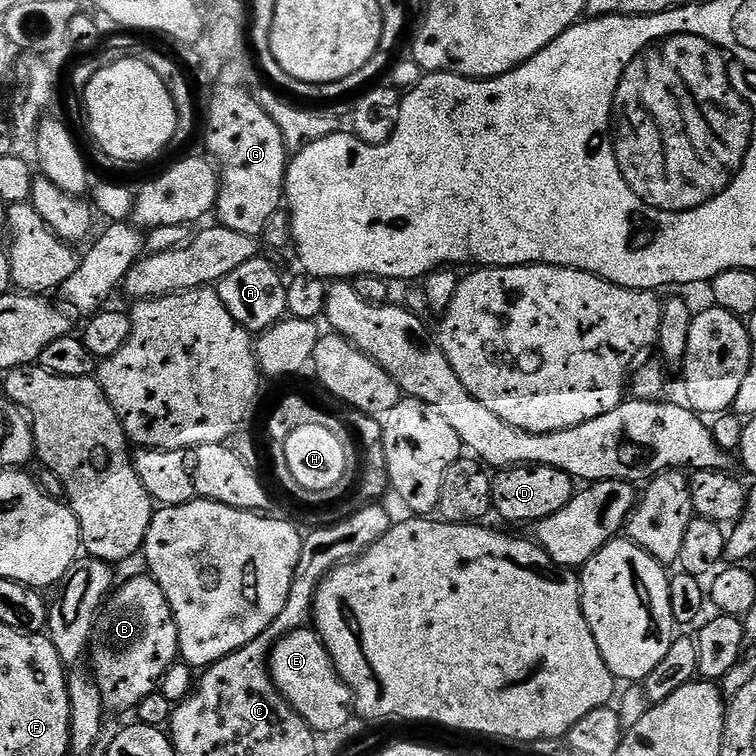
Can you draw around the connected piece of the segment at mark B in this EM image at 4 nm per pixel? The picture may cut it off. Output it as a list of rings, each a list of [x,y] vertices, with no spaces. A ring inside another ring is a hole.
[[[147,574],[141,576],[132,576],[124,585],[117,587],[112,595],[108,597],[101,613],[94,633],[94,639],[90,645],[90,660],[92,656],[92,668],[90,667],[90,675],[95,680],[98,690],[102,694],[102,702],[105,709],[109,713],[112,712],[128,712],[131,713],[142,702],[142,698],[146,698],[151,692],[157,691],[160,687],[160,680],[166,674],[166,670],[170,670],[170,666],[177,663],[180,654],[180,647],[178,646],[178,626],[174,614],[170,610],[170,602],[166,602],[166,594],[162,594],[162,586],[158,586],[158,582],[153,580]]]

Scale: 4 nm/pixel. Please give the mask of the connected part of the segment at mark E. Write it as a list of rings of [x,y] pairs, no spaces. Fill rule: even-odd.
[[[311,627],[286,634],[272,647],[268,672],[282,698],[311,726],[313,732],[325,734],[350,724],[350,718],[354,716],[354,697],[336,675],[328,649]]]

